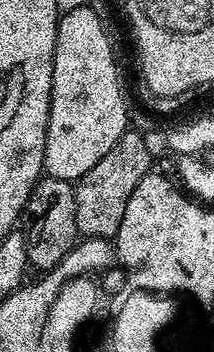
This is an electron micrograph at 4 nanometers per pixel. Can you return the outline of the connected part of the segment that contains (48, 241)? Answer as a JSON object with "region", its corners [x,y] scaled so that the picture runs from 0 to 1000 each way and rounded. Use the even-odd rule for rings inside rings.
{"region":[[[201,500],[173,520],[159,523],[159,537],[131,554],[131,577],[112,597],[112,639],[121,628],[121,642],[112,642],[112,659],[121,665],[121,699],[131,702],[131,736],[140,739],[140,753],[154,761],[178,761],[178,770],[210,770],[224,764],[252,764],[290,739],[299,724],[318,724],[318,713],[336,713],[355,688],[369,682],[374,665],[364,648],[355,645],[355,565],[346,563],[346,526],[332,517],[304,514],[299,509],[262,509],[257,503]]]}

